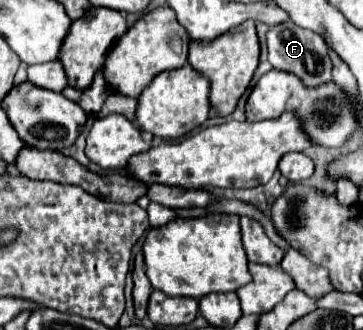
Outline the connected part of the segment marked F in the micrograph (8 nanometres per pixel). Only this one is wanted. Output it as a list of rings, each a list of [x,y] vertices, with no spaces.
[[[291,20],[275,24],[267,30],[267,52],[269,52],[269,62],[275,70],[295,74],[307,88],[317,88],[331,80],[331,60],[323,38],[313,30],[295,26]]]

